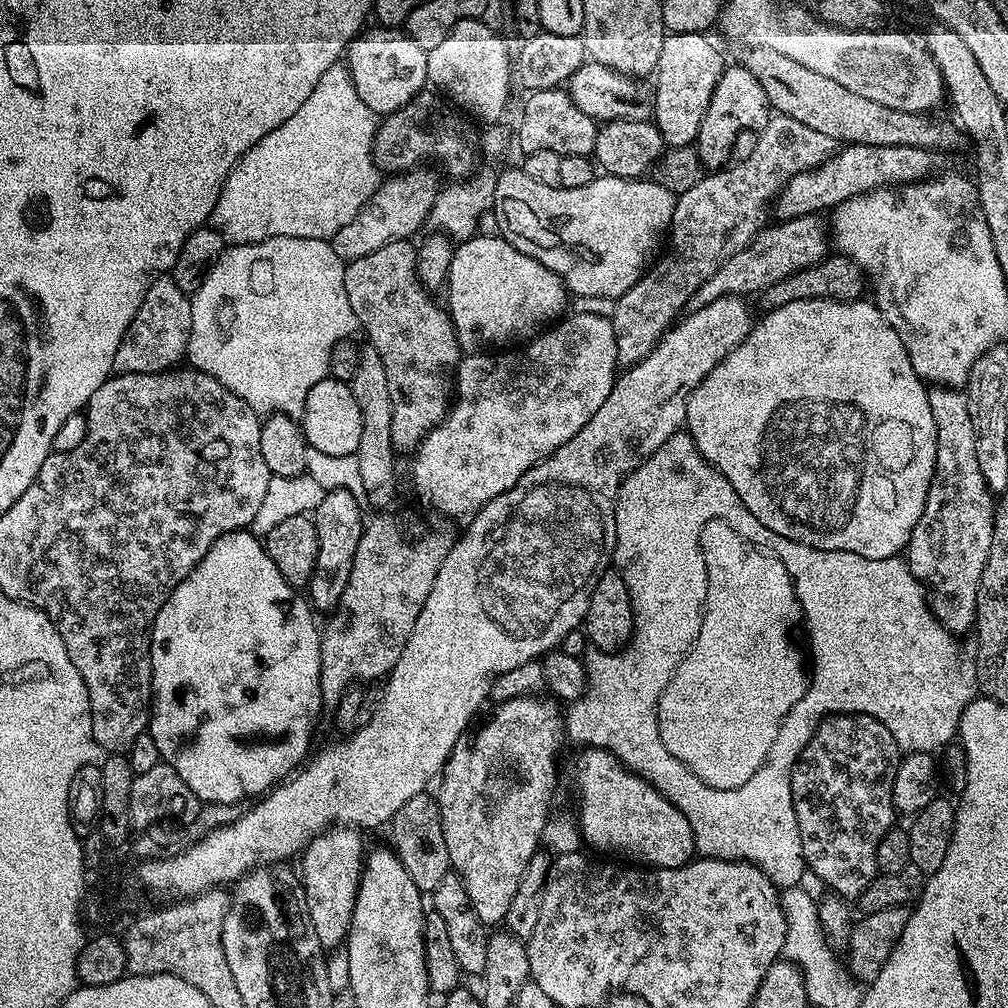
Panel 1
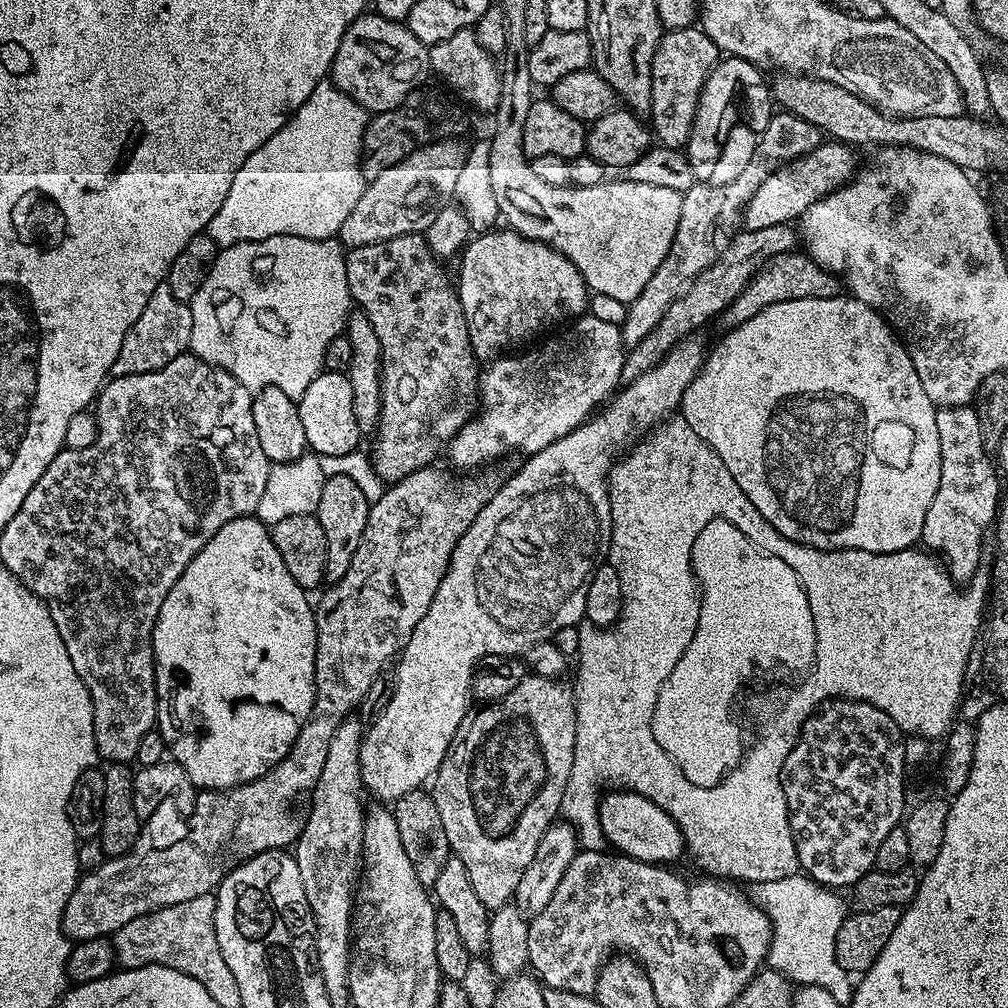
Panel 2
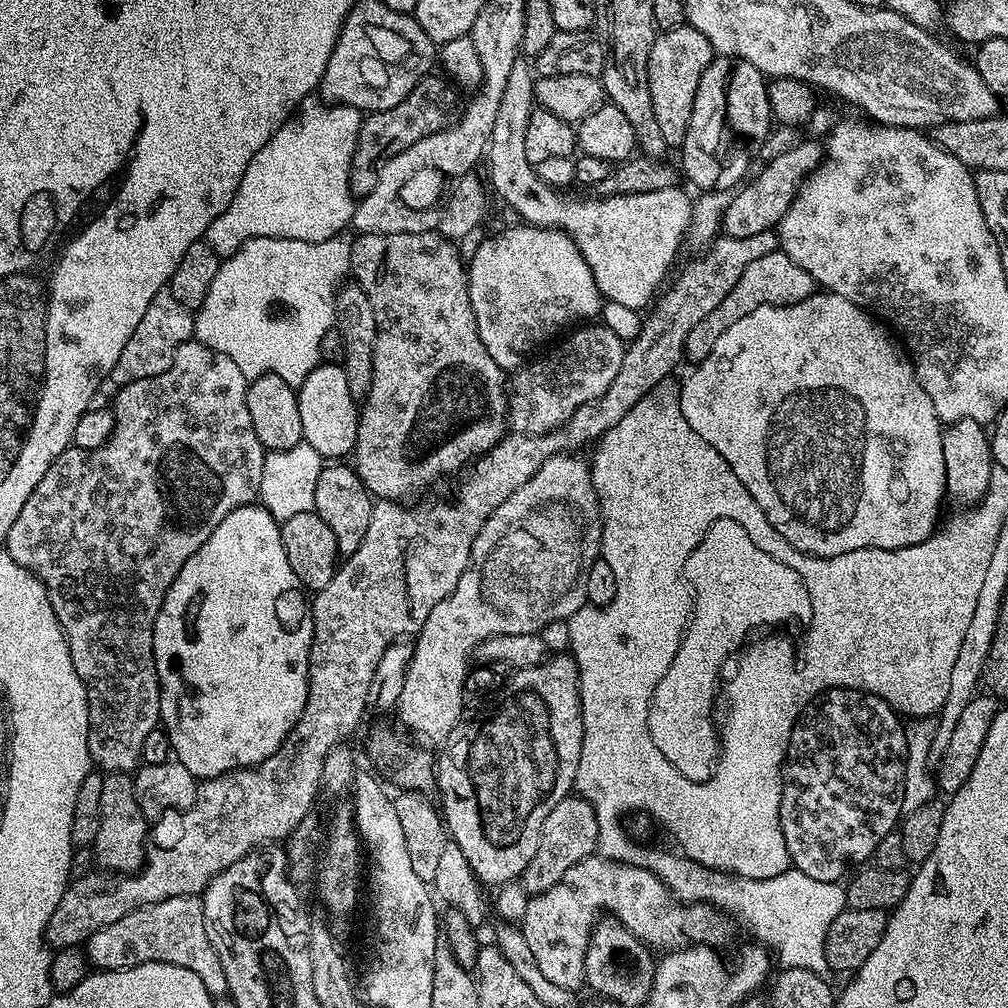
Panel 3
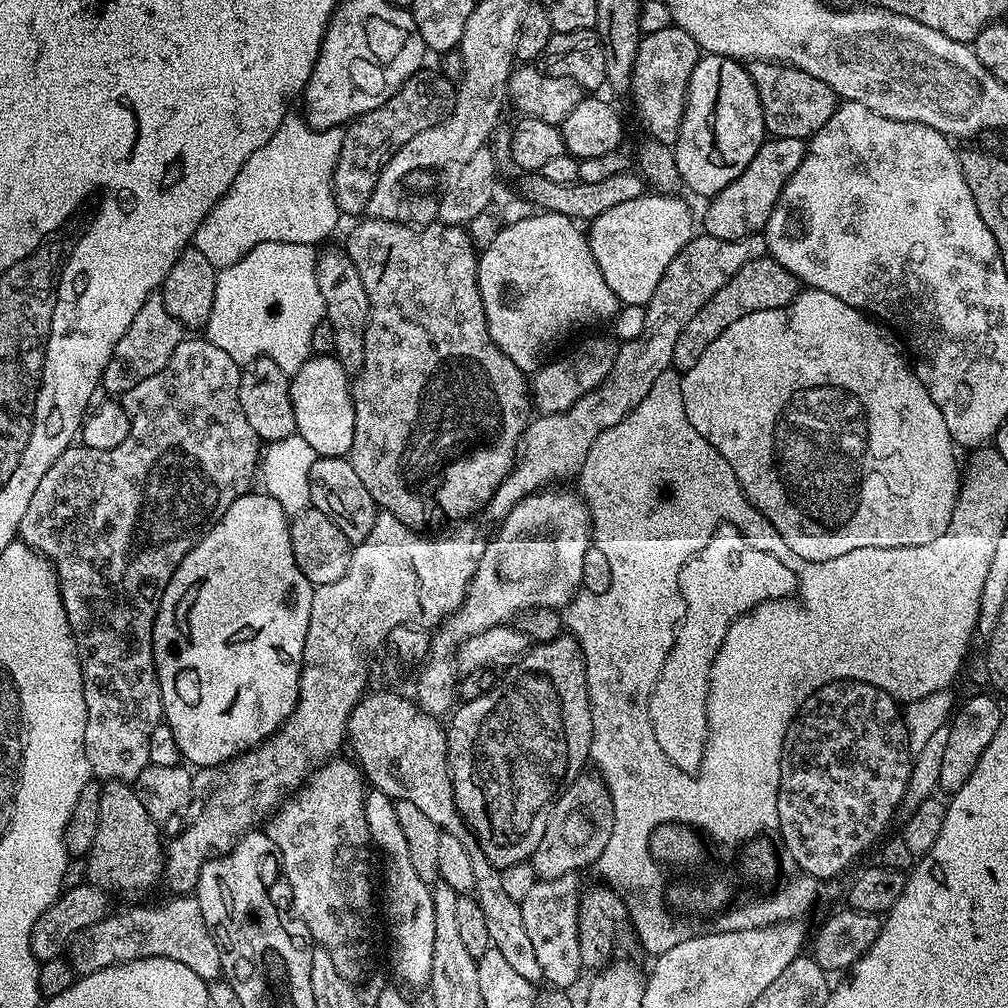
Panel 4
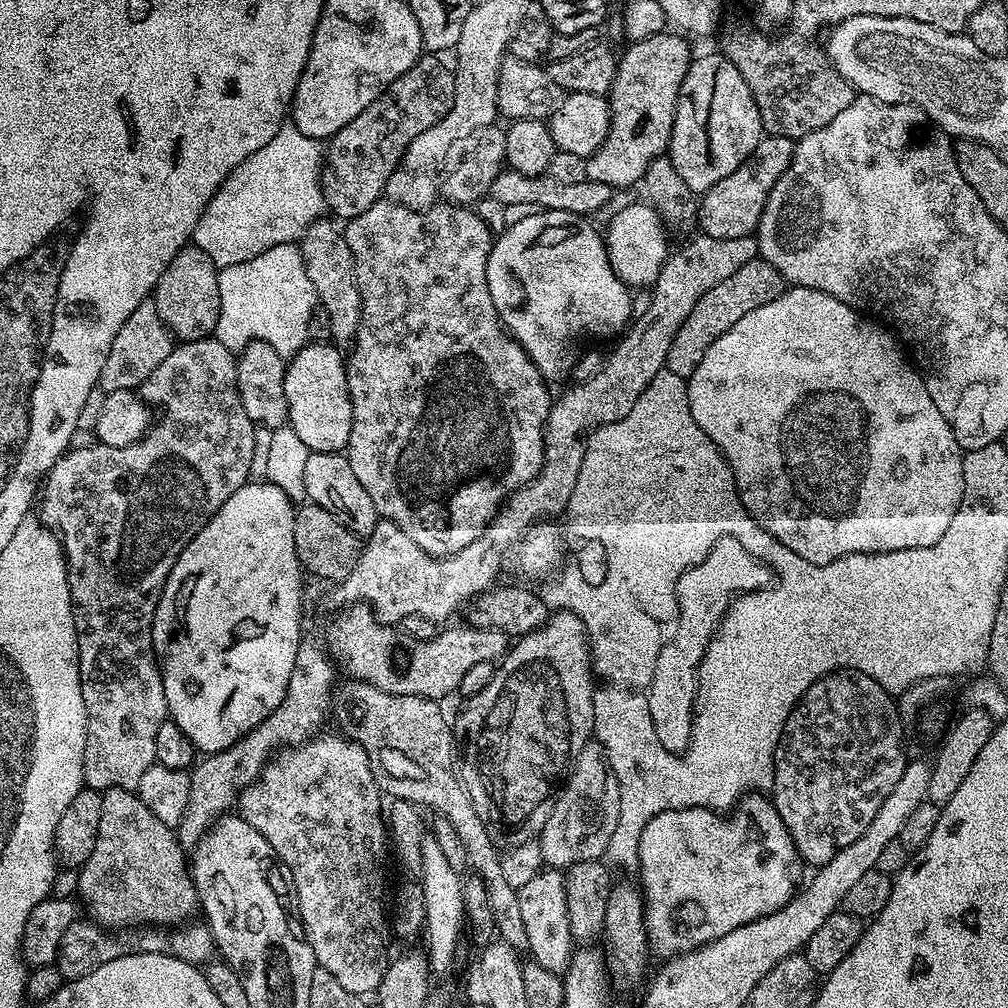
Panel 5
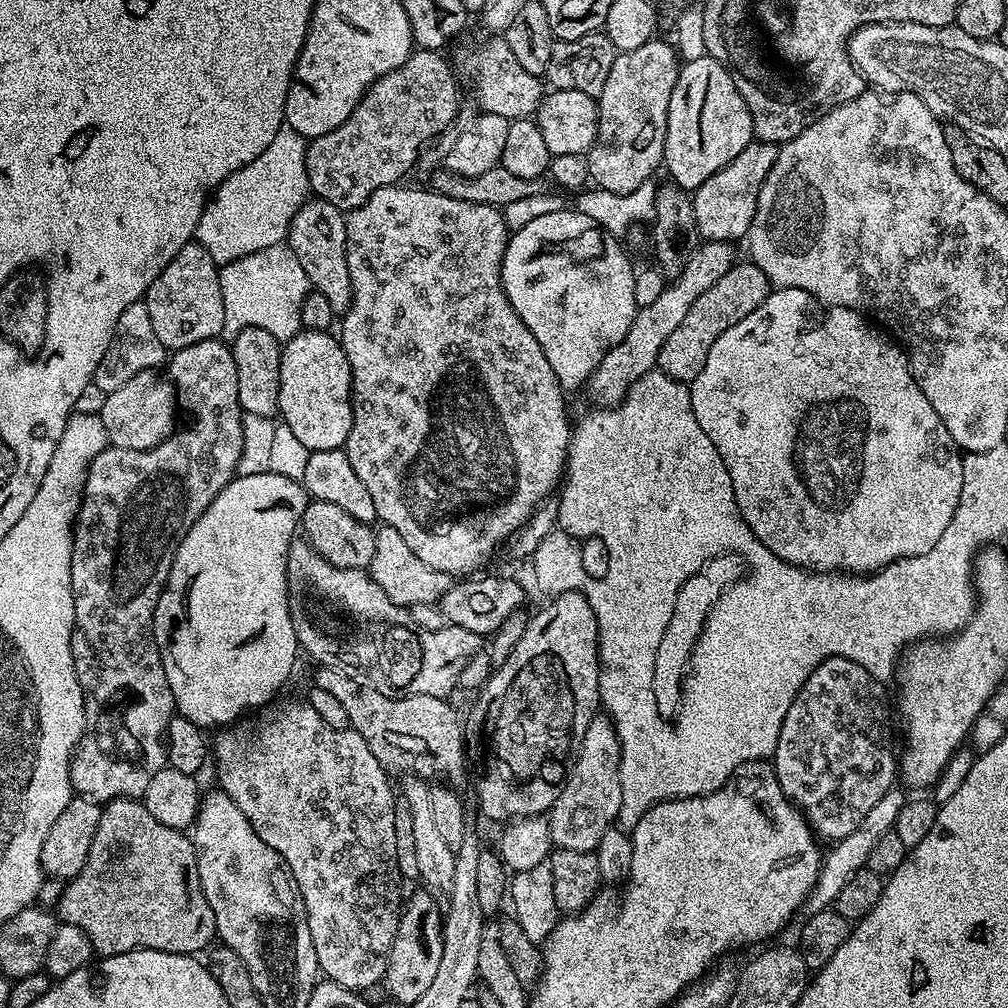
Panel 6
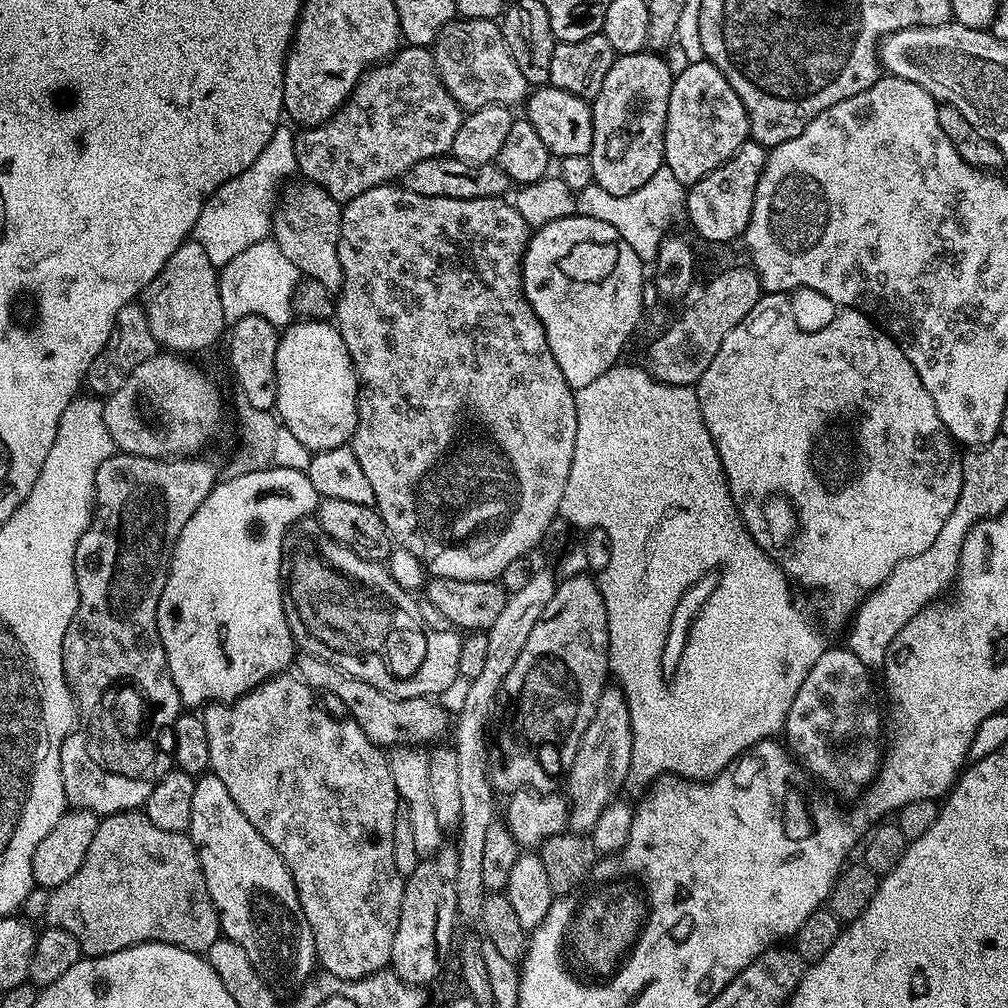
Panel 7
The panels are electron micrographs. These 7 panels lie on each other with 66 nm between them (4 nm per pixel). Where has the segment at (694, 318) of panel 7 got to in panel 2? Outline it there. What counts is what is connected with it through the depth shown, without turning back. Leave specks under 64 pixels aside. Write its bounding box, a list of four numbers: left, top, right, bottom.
[723,250,841,330]

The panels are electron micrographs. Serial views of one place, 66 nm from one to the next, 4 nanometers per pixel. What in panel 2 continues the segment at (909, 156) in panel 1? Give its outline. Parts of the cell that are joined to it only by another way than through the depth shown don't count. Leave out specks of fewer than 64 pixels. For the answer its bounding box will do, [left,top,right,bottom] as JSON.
[743,142,858,230]

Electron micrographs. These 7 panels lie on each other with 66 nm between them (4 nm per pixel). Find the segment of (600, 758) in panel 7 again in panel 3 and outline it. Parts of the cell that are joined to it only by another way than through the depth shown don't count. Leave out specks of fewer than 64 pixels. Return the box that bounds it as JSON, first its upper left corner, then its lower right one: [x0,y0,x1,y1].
[522,794,598,894]

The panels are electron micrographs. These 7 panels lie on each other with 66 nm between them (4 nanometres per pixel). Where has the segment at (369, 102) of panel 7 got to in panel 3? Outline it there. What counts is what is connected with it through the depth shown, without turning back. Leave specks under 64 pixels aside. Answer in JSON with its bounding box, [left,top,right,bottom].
[350,75,458,194]

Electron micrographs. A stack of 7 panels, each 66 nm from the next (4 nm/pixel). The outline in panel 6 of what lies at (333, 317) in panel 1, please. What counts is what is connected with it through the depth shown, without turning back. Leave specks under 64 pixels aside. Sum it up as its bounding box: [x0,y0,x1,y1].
[220,244,310,342]

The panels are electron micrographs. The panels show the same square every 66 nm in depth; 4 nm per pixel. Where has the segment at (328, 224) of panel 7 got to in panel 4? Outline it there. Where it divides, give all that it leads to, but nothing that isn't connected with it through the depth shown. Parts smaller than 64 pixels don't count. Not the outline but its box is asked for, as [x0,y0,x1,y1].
[316,247,368,373]

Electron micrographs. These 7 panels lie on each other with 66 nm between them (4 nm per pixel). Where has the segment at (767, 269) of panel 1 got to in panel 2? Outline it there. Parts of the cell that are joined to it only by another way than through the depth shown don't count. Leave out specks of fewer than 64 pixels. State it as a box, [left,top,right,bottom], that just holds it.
[621,224,798,381]

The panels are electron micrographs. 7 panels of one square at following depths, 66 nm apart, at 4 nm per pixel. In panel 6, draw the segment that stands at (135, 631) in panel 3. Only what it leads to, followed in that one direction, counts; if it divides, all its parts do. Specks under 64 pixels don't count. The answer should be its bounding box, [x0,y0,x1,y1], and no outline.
[70,339,245,802]

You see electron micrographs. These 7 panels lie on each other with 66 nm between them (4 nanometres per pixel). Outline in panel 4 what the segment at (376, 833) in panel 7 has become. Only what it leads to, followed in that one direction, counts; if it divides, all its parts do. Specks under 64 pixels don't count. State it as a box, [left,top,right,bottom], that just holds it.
[266,758,372,982]

